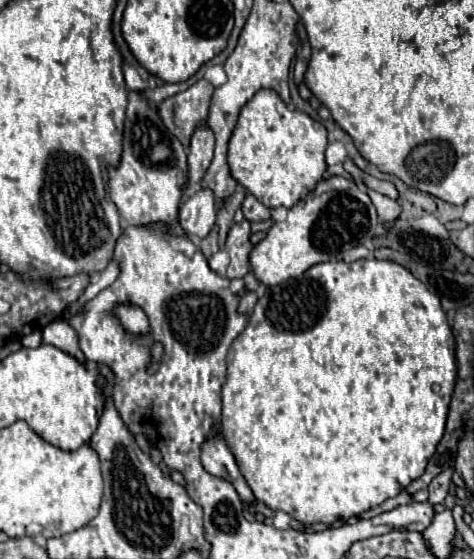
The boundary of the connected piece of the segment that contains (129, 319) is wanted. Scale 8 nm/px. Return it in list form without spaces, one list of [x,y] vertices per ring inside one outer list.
[[[117,304],[113,308],[113,316],[121,322],[125,334],[129,336],[149,336],[151,328],[149,328],[149,318],[141,308],[133,308],[127,304]]]

